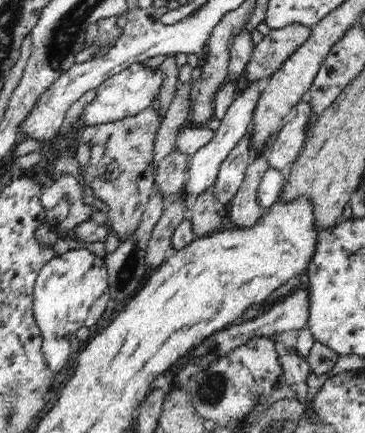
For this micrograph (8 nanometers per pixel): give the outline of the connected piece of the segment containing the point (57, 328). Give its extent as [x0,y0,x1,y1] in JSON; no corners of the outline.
[33,249,110,373]

